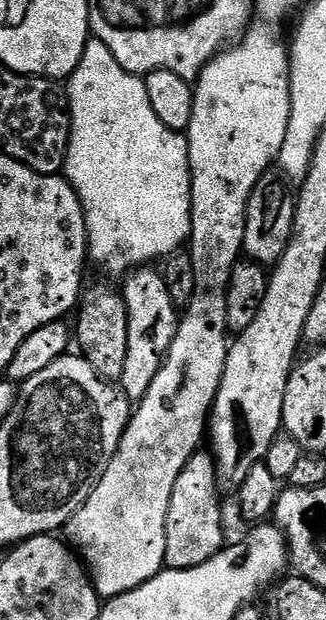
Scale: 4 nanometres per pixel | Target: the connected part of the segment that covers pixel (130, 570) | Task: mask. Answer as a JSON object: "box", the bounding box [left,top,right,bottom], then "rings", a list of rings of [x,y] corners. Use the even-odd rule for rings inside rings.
{"box":[64,26,290,598],"rings":[[[251,26],[246,29],[237,46],[227,47],[206,63],[205,68],[199,72],[193,89],[194,105],[188,129],[188,255],[192,270],[196,274],[196,290],[192,290],[190,303],[185,305],[181,313],[176,338],[172,338],[172,346],[168,346],[160,370],[152,378],[144,398],[137,401],[133,409],[128,426],[120,438],[120,446],[110,459],[110,465],[104,470],[90,497],[78,507],[64,529],[69,547],[80,553],[90,580],[102,598],[122,596],[125,592],[136,590],[163,571],[166,519],[168,506],[172,502],[172,486],[176,486],[176,478],[180,478],[188,458],[203,447],[204,437],[208,432],[210,409],[214,406],[214,399],[220,390],[220,378],[224,374],[228,351],[226,287],[230,285],[230,275],[235,264],[243,255],[248,198],[256,182],[260,182],[260,178],[271,171],[280,154],[280,146],[284,146],[284,134],[288,134],[290,53],[287,45],[282,45],[280,33],[261,32],[257,26]]]}

